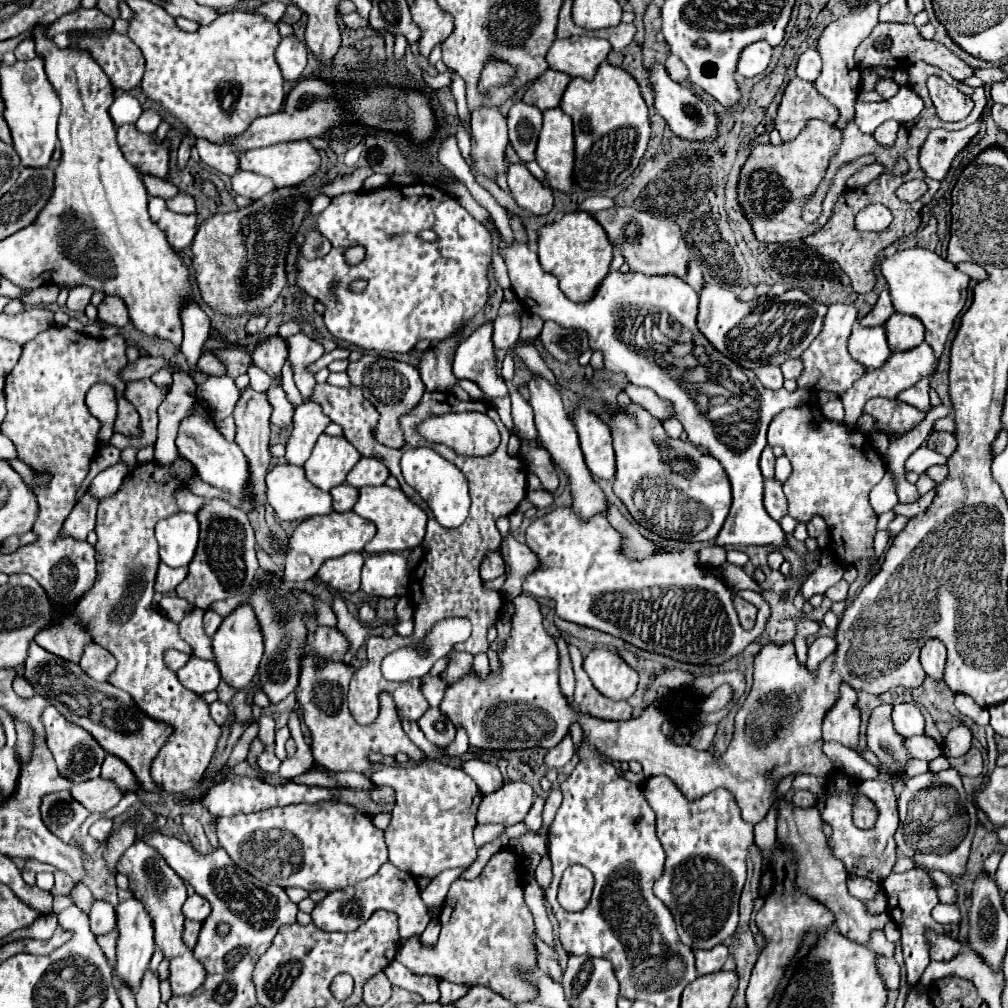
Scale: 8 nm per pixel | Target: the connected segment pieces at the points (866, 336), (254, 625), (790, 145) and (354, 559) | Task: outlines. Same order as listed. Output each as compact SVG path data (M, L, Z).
M882 326L876 328L856 328L848 340L848 350L852 358L864 364L868 370L880 368L890 358L890 348L886 340L886 330Z
M242 604L240 608L236 608L218 628L216 636L214 636L214 654L216 654L216 664L220 668L222 680L232 686L234 690L242 690L246 688L254 674L258 672L258 664L264 652L264 642L262 642L262 632L260 632L260 624L252 612L252 606Z
M810 120L804 126L804 130L800 132L800 136L792 142L784 142L780 146L768 144L768 146L752 148L752 154L742 168L742 176L740 176L740 184L738 184L738 198L740 198L740 204L746 212L746 216L752 222L752 228L754 228L754 234L758 240L762 240L762 242L800 240L800 238L810 236L812 232L818 232L828 222L828 218L832 216L832 208L834 208L836 200L840 198L840 192L846 190L846 180L850 176L854 176L862 166L876 162L874 156L862 156L856 162L840 168L840 172L836 174L832 188L824 200L824 212L822 212L820 220L816 220L812 224L804 222L802 208L808 202L808 198L814 194L814 190L818 188L818 184L830 164L830 158L836 154L840 142L842 142L842 134L836 126L826 124L822 120Z
M358 552L348 556L338 556L336 560L326 560L320 570L318 578L336 592L356 592L360 588L360 570L364 558Z

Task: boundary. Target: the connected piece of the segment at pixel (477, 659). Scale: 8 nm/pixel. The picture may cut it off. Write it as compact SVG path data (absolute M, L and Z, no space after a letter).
M479 653L474 656L473 670L481 678L487 678L490 672L490 667L489 667L489 659L486 653Z

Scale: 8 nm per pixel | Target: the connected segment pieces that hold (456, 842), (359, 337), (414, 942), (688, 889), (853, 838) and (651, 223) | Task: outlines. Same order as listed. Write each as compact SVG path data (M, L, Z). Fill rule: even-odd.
M426 758L420 764L380 766L370 774L372 782L386 784L396 790L392 820L384 830L388 860L414 876L434 878L442 870L470 866L477 857L472 840L476 813L482 794L475 782L460 768Z
M424 182L406 184L406 186L404 186L404 184L388 184L388 186L382 186L382 188L376 188L376 190L360 190L360 192L354 192L354 194L336 196L336 198L332 198L330 206L328 206L324 212L320 212L318 216L312 216L312 214L308 212L308 216L304 218L304 224L302 224L300 232L296 234L296 244L298 244L298 256L296 256L296 270L298 270L298 274L296 274L296 286L302 288L308 296L316 298L318 302L322 302L322 304L326 306L324 324L326 324L326 328L330 330L330 334L332 334L334 338L344 340L344 342L354 344L354 346L364 348L364 350L402 352L402 354L404 354L404 352L414 350L414 346L416 346L420 340L440 342L440 340L444 340L446 336L450 336L462 322L472 320L472 316L474 316L474 314L486 304L486 300L488 300L488 286L490 286L490 282L488 282L488 268L490 268L490 264L492 264L492 252L494 252L492 234L490 234L480 222L476 222L476 220L468 214L468 210L462 208L462 206L456 202L456 198L454 198L452 194L448 194L446 190L442 190L442 188L438 188L438 186L432 186L432 184L424 184ZM308 228L318 230L322 236L326 236L326 238L330 240L332 250L330 250L324 258L306 260L306 258L302 256L300 246L302 246L304 240L306 240L306 230L308 230ZM422 230L434 230L434 232L438 234L438 240L436 240L436 242L424 242L424 240L420 240L420 238L418 238L418 232L422 232ZM348 244L350 244L350 246L364 246L364 248L366 248L364 260L362 260L360 264L356 264L356 266L350 266L350 264L346 262L346 258L344 258L346 250L350 248ZM348 278L350 278L352 282L354 282L354 280L360 280L360 278L368 282L368 286L360 292L360 294L362 294L362 300L348 300Z
M502 848L488 860L480 876L474 880L456 878L450 886L450 892L446 896L446 902L440 912L440 936L434 946L424 946L418 936L412 936L412 940L404 940L400 952L396 952L396 960L404 964L414 974L426 974L434 976L438 980L448 980L454 984L468 984L468 986L488 986L500 996L508 998L510 1002L532 1002L536 998L536 988L528 984L520 976L524 970L532 970L538 964L538 952L532 942L532 936L536 934L532 914L524 902L524 886L522 886L522 872L524 872L524 858L516 856L510 848Z
M658 775L648 778L642 784L642 792L656 812L656 834L666 852L664 874L654 884L654 894L668 906L672 912L680 940L692 950L712 948L722 940L730 938L738 924L738 900L746 880L746 858L748 848L754 844L752 824L744 822L740 816L740 808L734 796L728 790L714 790L700 800L692 802L682 796L676 785L666 776Z
M878 776L874 780L860 782L856 788L856 794L863 794L878 806L880 818L876 822L876 826L872 830L860 830L854 826L852 820L854 797L852 793L842 792L840 795L826 796L824 800L818 800L818 810L820 810L822 820L832 826L832 836L826 842L832 850L832 854L836 854L840 862L844 862L844 868L848 874L870 878L874 882L882 882L892 872L892 868L898 860L896 858L896 842L894 842L894 832L898 828L896 796L894 796L892 784L888 782L886 776Z
M610 208L602 212L594 212L592 216L598 220L598 224L602 224L602 228L608 234L608 240L614 244L614 248L622 252L622 256L626 258L632 270L644 272L650 276L676 274L682 278L686 274L688 246L682 238L680 228L672 220L656 218L648 212L640 212L634 208Z

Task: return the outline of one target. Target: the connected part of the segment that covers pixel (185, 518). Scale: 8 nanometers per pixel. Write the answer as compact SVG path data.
M180 512L156 524L160 558L172 568L188 566L198 546L200 524L194 514Z

